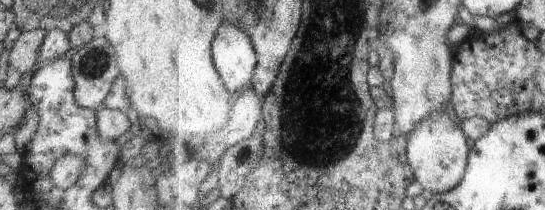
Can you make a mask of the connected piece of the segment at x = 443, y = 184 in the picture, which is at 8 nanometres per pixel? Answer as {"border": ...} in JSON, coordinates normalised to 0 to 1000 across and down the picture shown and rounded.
{"border":[[[800,538],[785,557],[750,652],[750,762],[761,814],[765,862],[780,905],[798,924],[815,924],[835,905],[855,843],[861,771],[864,767],[862,676],[833,562],[820,538]]]}

